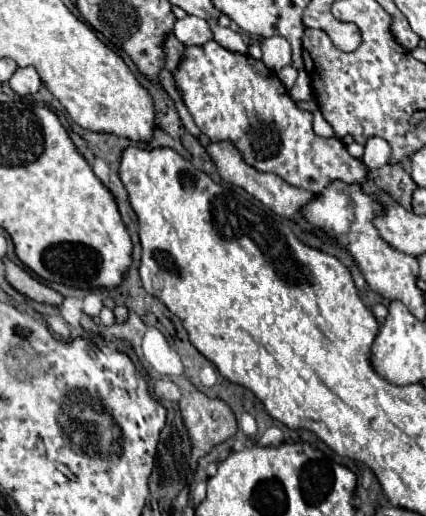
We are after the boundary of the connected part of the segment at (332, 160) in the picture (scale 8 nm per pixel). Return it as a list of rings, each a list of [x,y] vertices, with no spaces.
[[[209,40],[201,46],[185,46],[183,56],[179,60],[177,70],[173,72],[173,80],[177,90],[181,92],[183,104],[191,112],[197,128],[209,136],[211,142],[231,142],[247,166],[257,172],[271,172],[281,176],[287,184],[309,190],[313,194],[321,194],[333,180],[341,180],[345,184],[365,184],[367,182],[367,166],[361,160],[355,160],[345,144],[335,138],[321,138],[313,132],[311,112],[299,110],[293,100],[289,100],[289,92],[277,78],[273,70],[269,70],[263,60],[255,60],[247,54],[235,54],[221,48],[217,42]]]

